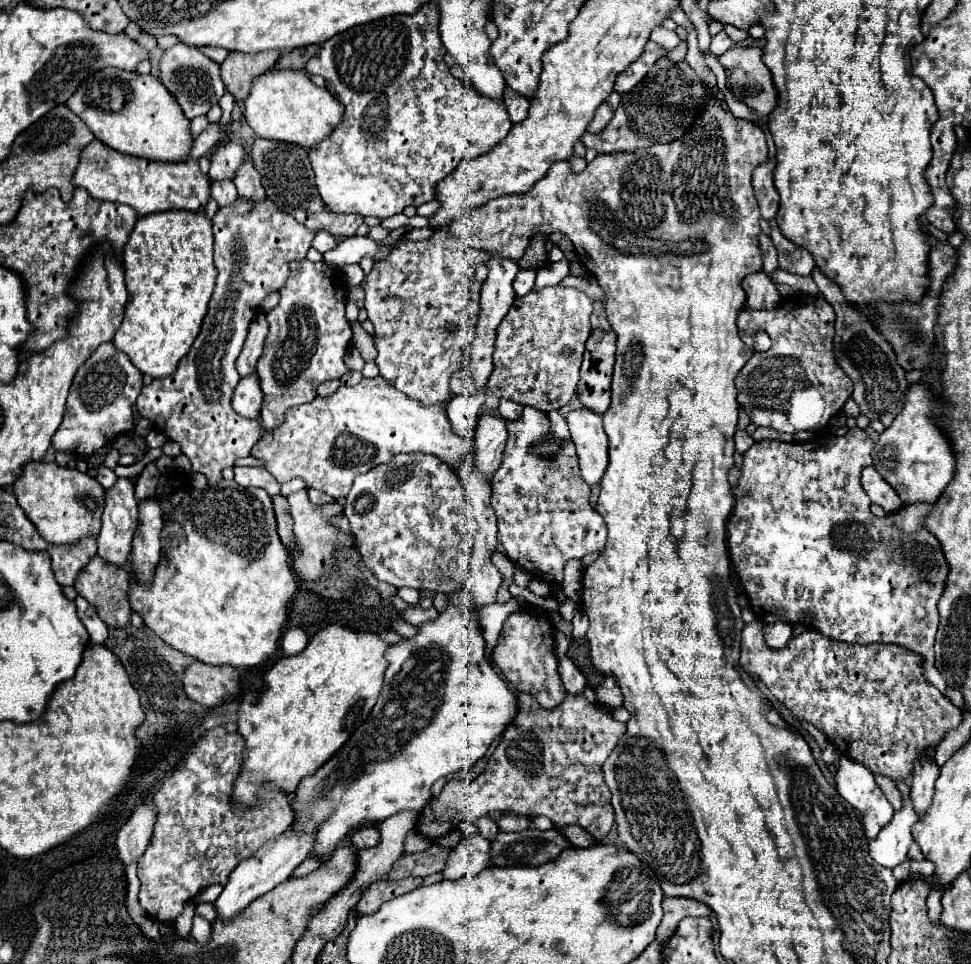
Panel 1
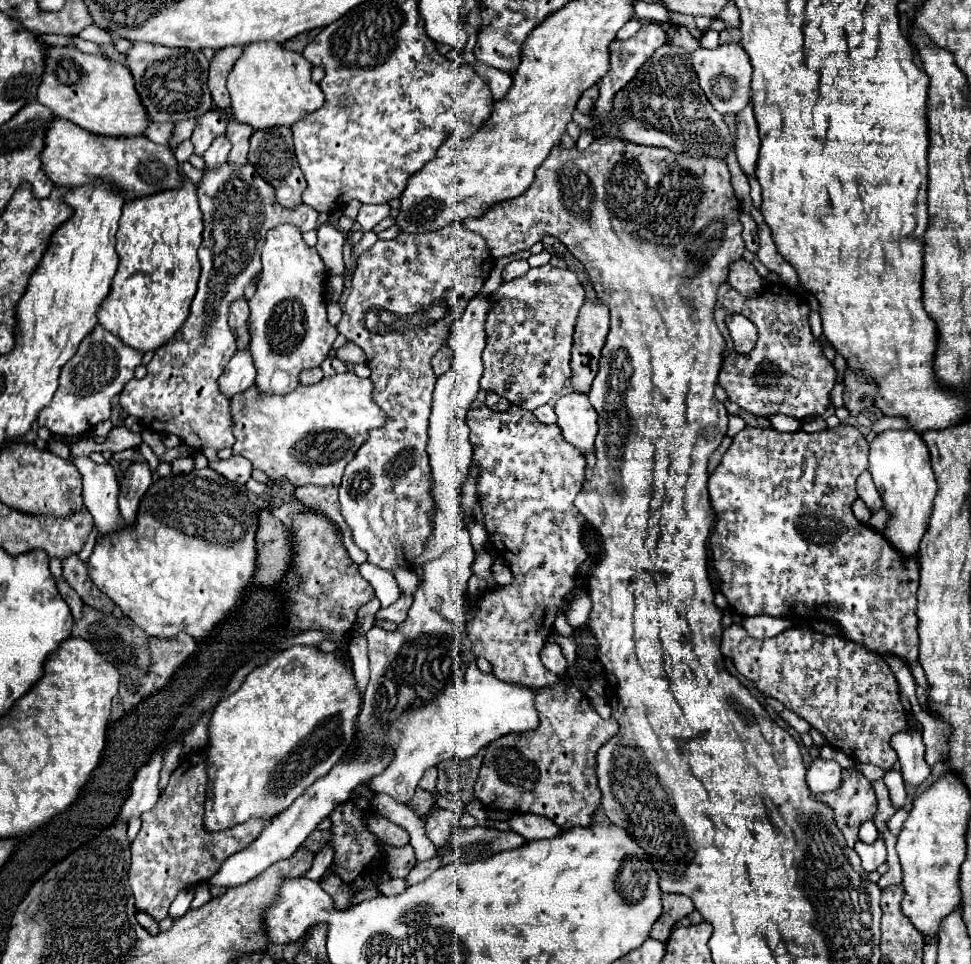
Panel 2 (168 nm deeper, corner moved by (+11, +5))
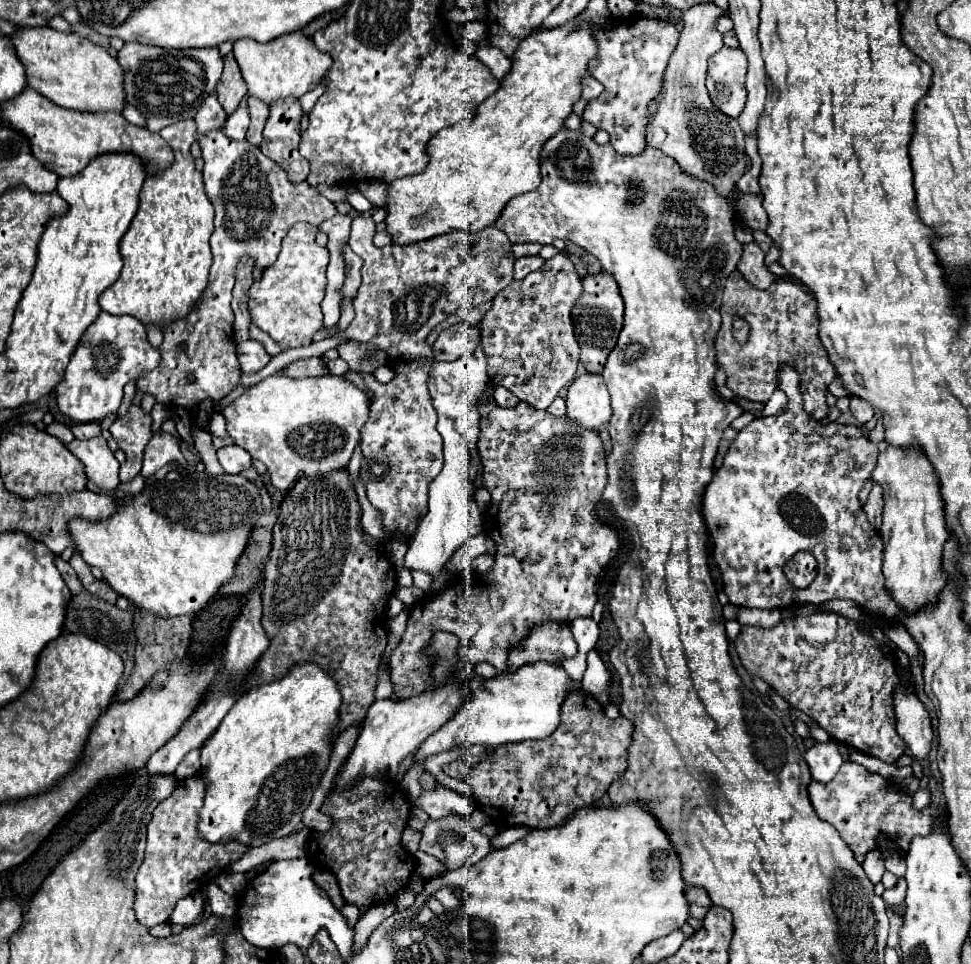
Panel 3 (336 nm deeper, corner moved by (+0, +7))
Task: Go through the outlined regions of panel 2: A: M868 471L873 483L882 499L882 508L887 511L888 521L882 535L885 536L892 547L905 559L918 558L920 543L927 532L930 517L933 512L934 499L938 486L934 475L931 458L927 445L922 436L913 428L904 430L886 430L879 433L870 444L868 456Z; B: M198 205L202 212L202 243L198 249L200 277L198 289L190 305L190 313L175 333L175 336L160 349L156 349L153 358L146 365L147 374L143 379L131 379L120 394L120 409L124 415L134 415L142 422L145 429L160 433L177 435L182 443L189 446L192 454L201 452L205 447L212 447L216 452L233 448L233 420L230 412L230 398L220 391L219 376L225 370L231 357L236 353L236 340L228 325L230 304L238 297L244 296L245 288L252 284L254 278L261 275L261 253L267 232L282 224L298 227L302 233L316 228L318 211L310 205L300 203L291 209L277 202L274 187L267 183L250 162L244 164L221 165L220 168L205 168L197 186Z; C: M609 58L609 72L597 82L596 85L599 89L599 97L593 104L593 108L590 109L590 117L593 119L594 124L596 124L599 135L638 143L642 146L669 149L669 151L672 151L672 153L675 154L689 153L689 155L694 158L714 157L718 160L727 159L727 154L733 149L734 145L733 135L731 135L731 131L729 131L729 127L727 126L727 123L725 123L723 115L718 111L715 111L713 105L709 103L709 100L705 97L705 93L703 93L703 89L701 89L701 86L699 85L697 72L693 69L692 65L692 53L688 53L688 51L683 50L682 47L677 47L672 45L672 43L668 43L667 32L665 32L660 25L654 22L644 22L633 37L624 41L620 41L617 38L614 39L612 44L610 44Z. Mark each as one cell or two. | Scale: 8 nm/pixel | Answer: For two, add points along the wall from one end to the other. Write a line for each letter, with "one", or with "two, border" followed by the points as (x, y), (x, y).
A: one
B: one
C: two, border (667, 43), (662, 45), (640, 67), (630, 81), (614, 95), (611, 116), (624, 139)

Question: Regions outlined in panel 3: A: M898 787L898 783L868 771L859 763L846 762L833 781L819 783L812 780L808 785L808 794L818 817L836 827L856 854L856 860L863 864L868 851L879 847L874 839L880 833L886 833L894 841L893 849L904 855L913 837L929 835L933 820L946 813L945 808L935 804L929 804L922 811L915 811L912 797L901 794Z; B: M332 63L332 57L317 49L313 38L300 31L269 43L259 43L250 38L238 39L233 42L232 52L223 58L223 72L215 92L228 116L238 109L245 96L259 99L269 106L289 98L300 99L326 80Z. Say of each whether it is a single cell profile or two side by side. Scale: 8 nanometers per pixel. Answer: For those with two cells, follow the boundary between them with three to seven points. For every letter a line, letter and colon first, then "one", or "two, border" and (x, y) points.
A: one
B: two, border (232, 52), (244, 81), (247, 95)

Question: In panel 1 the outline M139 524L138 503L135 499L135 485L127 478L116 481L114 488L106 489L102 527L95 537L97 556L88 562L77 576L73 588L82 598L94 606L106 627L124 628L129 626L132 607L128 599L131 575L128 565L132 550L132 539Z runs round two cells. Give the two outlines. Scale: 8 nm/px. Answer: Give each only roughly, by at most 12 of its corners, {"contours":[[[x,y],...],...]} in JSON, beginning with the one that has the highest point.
{"contours":[[[135,485],[106,489],[97,555],[128,567],[139,524]],[[94,556],[73,588],[106,627],[129,626],[128,567]]]}

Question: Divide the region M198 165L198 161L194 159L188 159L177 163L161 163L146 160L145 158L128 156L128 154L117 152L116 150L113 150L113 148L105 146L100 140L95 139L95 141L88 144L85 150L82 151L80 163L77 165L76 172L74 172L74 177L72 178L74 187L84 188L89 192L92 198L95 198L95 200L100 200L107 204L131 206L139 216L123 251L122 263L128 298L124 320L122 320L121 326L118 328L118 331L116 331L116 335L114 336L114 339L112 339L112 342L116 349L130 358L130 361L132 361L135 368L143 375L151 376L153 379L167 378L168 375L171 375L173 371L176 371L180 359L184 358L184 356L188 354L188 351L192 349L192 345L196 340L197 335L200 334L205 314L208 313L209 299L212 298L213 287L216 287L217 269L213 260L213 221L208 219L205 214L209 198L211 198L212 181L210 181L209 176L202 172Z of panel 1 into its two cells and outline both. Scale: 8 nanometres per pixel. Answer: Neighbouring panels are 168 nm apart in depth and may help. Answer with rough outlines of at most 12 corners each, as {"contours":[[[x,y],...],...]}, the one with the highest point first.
{"contours":[[[95,139],[72,184],[139,217],[205,213],[194,159],[161,163]],[[139,217],[112,342],[153,379],[176,371],[216,287],[213,221]]]}

